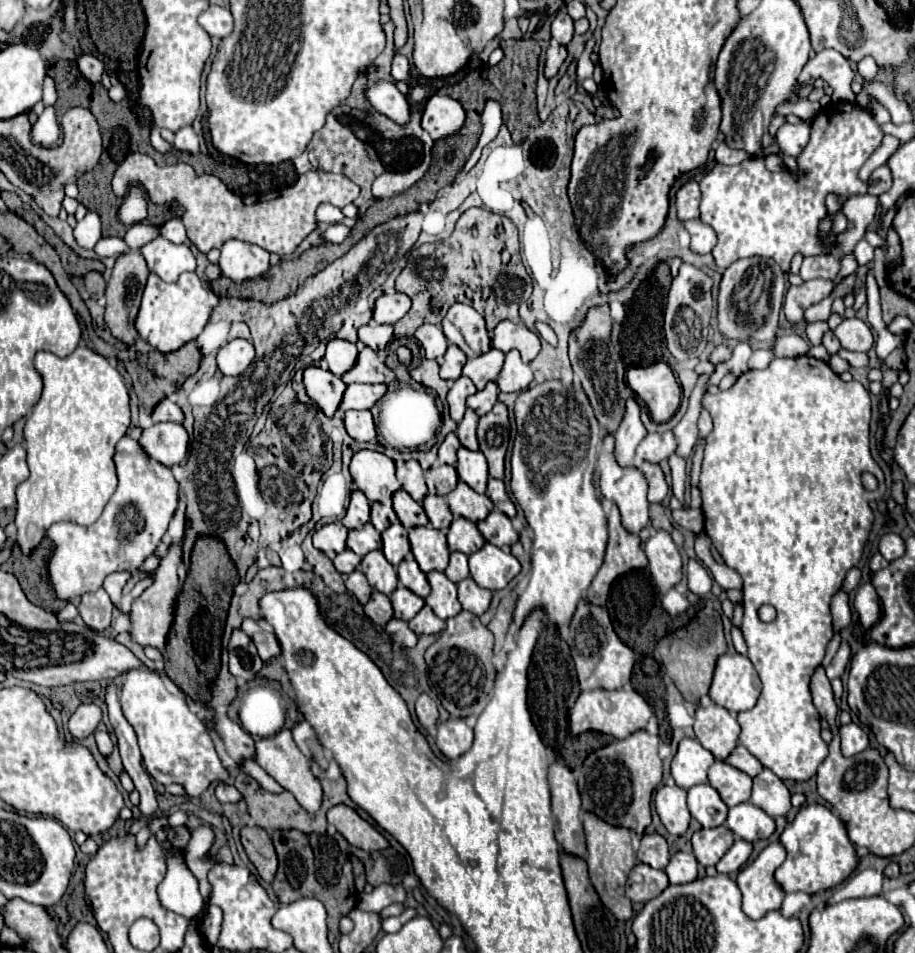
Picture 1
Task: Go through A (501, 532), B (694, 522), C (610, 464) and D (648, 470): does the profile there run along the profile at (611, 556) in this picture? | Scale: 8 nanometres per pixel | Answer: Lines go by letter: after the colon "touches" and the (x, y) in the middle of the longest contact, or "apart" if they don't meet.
A: apart
B: apart
C: touches (620, 518)
D: apart

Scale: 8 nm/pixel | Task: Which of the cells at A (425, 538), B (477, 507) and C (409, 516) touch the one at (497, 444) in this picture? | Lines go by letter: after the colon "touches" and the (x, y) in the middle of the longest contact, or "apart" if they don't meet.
A: apart
B: apart
C: apart

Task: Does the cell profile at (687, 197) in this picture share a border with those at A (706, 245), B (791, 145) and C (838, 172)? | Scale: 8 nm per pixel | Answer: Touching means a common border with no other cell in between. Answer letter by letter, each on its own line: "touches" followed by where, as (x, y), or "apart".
A: touches (690, 219)
B: apart
C: touches (700, 199)

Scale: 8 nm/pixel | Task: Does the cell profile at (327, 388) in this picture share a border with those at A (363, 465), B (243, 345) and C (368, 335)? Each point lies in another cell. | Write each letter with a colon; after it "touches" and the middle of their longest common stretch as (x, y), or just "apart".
A: apart
B: apart
C: apart

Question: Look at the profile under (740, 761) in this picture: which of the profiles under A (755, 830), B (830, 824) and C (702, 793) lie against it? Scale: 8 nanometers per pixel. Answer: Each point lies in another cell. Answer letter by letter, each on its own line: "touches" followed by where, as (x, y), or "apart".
A: apart
B: apart
C: apart

